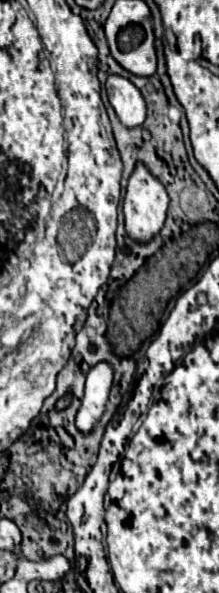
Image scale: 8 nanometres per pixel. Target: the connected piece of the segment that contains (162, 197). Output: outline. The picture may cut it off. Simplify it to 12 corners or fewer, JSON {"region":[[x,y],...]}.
{"region":[[138,164],[124,198],[126,232],[148,244],[164,228],[168,194]]}

